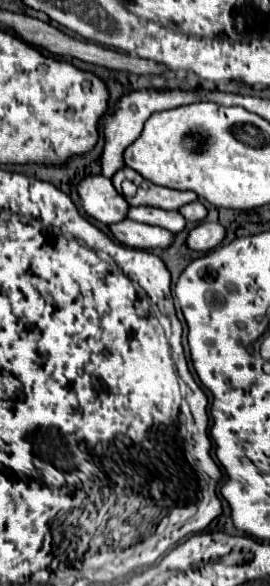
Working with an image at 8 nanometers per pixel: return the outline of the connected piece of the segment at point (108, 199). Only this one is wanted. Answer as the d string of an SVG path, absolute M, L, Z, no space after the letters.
M102 174L86 176L78 184L78 194L86 216L102 224L114 224L124 220L130 208L128 202L112 186L112 180L104 178Z

